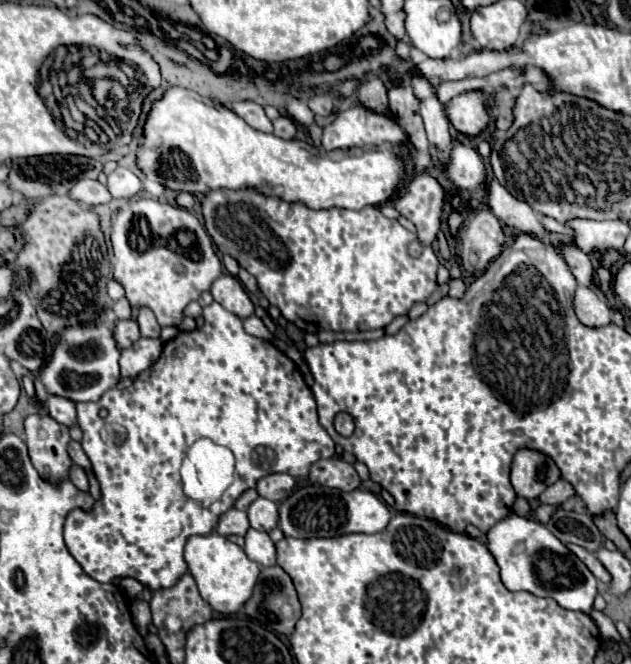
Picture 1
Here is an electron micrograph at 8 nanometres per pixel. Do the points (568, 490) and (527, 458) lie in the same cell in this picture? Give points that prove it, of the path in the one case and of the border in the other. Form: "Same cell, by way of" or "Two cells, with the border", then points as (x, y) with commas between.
Two cells, with the border (537, 500), (539, 498), (539, 494), (542, 494), (548, 487), (551, 487), (554, 483), (556, 483), (556, 481), (559, 481), (561, 478)

